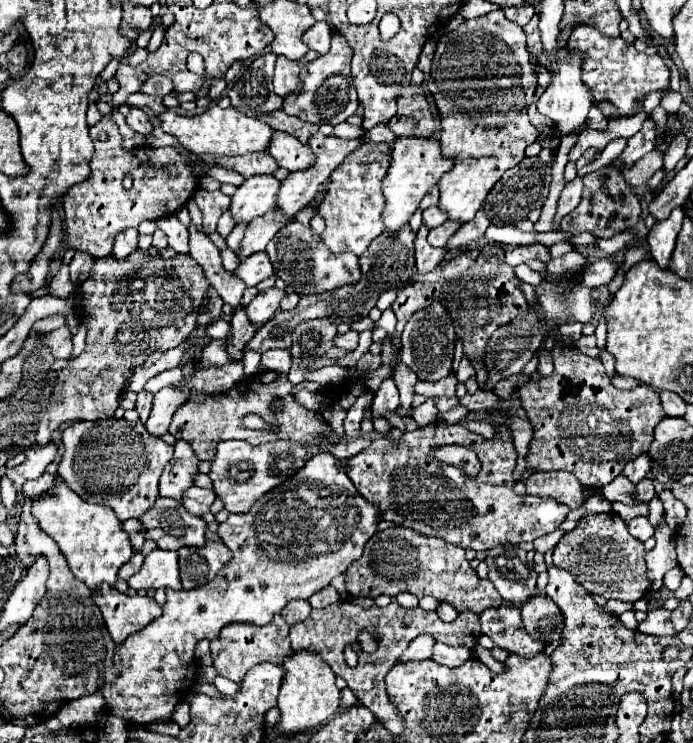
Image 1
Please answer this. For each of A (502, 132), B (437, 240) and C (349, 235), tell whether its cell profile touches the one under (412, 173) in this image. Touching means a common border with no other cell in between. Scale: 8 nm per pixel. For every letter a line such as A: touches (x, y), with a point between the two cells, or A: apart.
A: touches (444, 155)
B: apart
C: touches (382, 188)

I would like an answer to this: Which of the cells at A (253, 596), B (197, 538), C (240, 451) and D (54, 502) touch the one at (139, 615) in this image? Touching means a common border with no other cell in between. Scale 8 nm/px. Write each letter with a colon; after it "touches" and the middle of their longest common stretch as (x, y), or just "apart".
A: touches (143, 627)
B: apart
C: apart
D: touches (102, 584)

